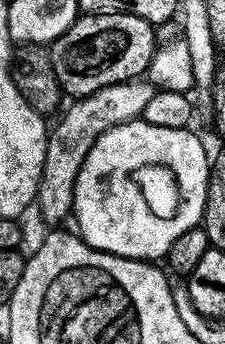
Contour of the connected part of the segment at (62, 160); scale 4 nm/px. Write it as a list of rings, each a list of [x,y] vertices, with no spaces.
[[[130,81],[128,83],[116,83],[110,87],[99,89],[95,93],[78,98],[69,108],[64,108],[63,114],[56,120],[57,124],[52,124],[49,131],[49,140],[47,141],[47,153],[43,161],[43,173],[41,180],[37,183],[37,198],[35,200],[35,211],[41,214],[41,219],[45,223],[53,223],[49,225],[61,225],[66,218],[67,220],[73,213],[73,198],[75,197],[75,181],[79,177],[79,169],[83,165],[83,161],[87,161],[87,153],[91,149],[91,145],[95,145],[95,141],[103,133],[107,133],[107,129],[111,129],[120,123],[129,123],[132,119],[138,118],[144,112],[147,101],[151,101],[151,97],[155,94],[155,88],[148,81]]]

